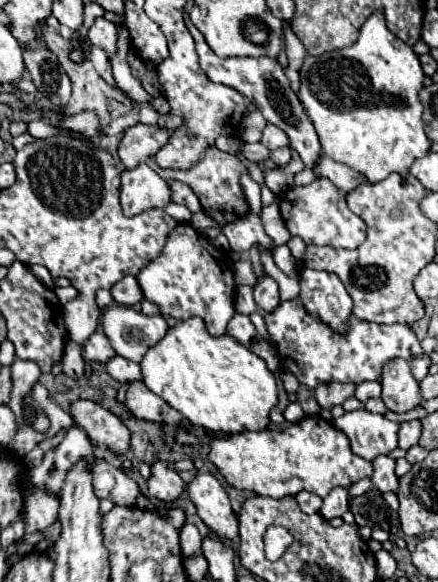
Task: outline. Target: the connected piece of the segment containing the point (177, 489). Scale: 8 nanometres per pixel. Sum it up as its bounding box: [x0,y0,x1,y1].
[147,460,185,502]

